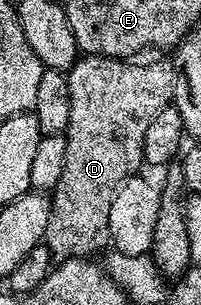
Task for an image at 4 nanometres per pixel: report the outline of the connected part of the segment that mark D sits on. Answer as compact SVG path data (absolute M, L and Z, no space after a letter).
M82 54L67 74L71 89L71 121L64 133L67 161L63 161L63 177L59 177L57 186L51 192L47 233L43 240L50 256L57 261L87 259L96 256L96 251L104 252L110 246L109 222L113 199L121 184L136 176L137 166L142 166L145 157L143 137L147 137L147 125L151 125L157 114L173 102L170 83L161 75L124 67L107 55Z

